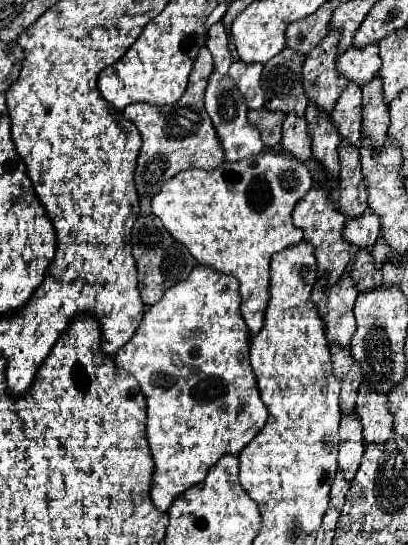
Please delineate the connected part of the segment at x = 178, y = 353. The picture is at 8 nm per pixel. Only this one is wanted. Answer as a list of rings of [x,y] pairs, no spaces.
[[[195,266],[193,272],[189,274],[187,280],[181,280],[179,284],[171,286],[163,298],[149,306],[139,328],[135,330],[133,338],[123,346],[119,348],[119,352],[115,354],[115,362],[117,362],[117,368],[129,372],[131,376],[137,378],[143,394],[145,394],[145,400],[147,400],[147,440],[149,440],[149,448],[151,448],[151,454],[153,454],[153,460],[155,460],[155,474],[153,474],[153,492],[151,492],[151,498],[153,498],[153,504],[167,512],[169,506],[173,504],[173,500],[177,496],[181,496],[185,490],[189,490],[191,486],[199,484],[205,480],[209,468],[225,454],[239,454],[253,436],[257,436],[257,432],[265,426],[265,420],[269,416],[265,404],[261,402],[261,396],[259,396],[259,388],[257,388],[257,380],[255,380],[255,374],[253,374],[253,368],[249,364],[249,342],[251,342],[251,336],[249,336],[249,328],[241,316],[241,296],[239,296],[239,282],[235,276],[229,276],[229,274],[221,274],[213,268],[207,268],[207,266]]]

